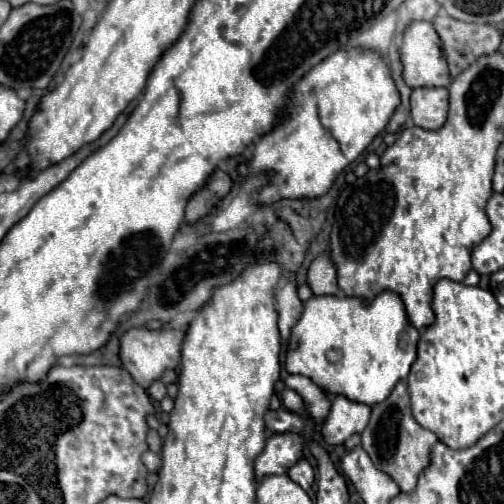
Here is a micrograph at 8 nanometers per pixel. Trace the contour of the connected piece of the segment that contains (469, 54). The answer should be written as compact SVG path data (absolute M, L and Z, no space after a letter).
M441 12L435 16L433 26L441 38L451 78L459 76L483 54L495 54L501 44L501 32L491 24L463 24Z

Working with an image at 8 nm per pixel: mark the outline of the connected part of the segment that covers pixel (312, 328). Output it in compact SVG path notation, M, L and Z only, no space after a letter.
M383 292L371 304L359 298L335 298L335 296L313 296L301 318L295 322L285 350L285 368L289 374L309 376L321 390L329 396L345 396L359 404L379 404L389 394L391 388L409 374L409 366L415 360L419 332L407 324L403 302L393 292Z

